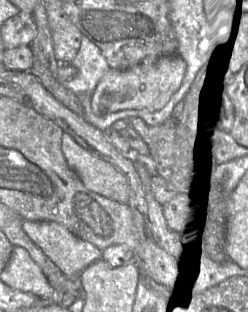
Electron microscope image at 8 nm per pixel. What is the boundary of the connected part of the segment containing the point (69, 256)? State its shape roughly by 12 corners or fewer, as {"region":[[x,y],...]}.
{"region":[[22,220],[28,237],[67,275],[102,250],[54,221]]}

